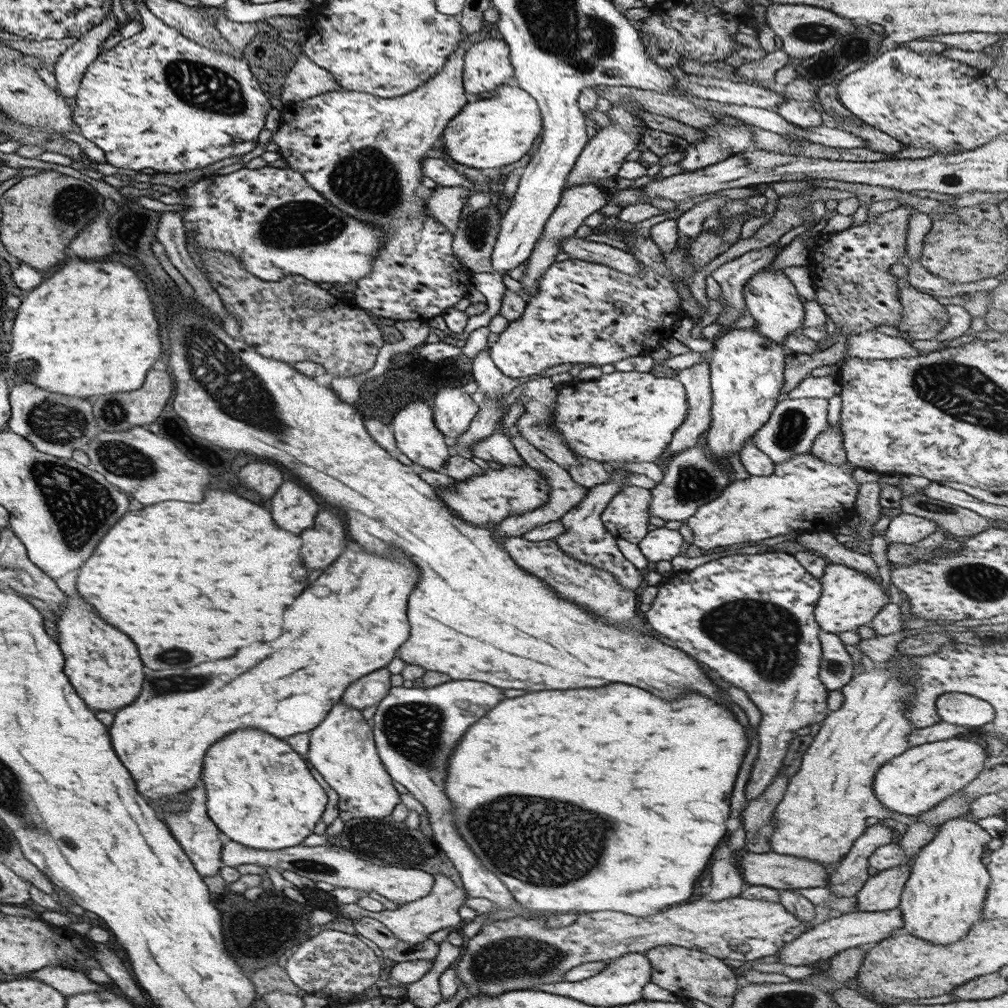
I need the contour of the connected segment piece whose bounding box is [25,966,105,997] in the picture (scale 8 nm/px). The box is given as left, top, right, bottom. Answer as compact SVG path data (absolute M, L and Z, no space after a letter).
M47 966L37 972L27 973L25 976L39 978L39 981L53 986L63 997L67 994L75 994L75 992L85 992L85 990L94 992L99 988L105 988L105 986L99 986L99 983L89 980L79 969Z

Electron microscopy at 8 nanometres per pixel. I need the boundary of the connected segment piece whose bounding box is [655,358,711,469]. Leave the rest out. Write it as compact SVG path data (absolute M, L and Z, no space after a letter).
M708 360L679 370L675 376L684 388L686 416L673 431L669 445L655 462L663 469L667 462L687 448L692 448L703 437L710 424L710 385Z

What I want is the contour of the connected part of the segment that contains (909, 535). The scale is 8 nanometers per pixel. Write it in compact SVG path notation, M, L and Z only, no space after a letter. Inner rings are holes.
M899 513L894 515L887 526L887 529L881 533L885 536L885 544L913 544L919 542L929 534L936 532L938 528L935 524L921 516Z

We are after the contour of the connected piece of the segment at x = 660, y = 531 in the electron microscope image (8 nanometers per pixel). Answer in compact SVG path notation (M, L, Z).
M662 527L647 532L636 545L648 561L670 561L682 552L683 538L679 532Z

